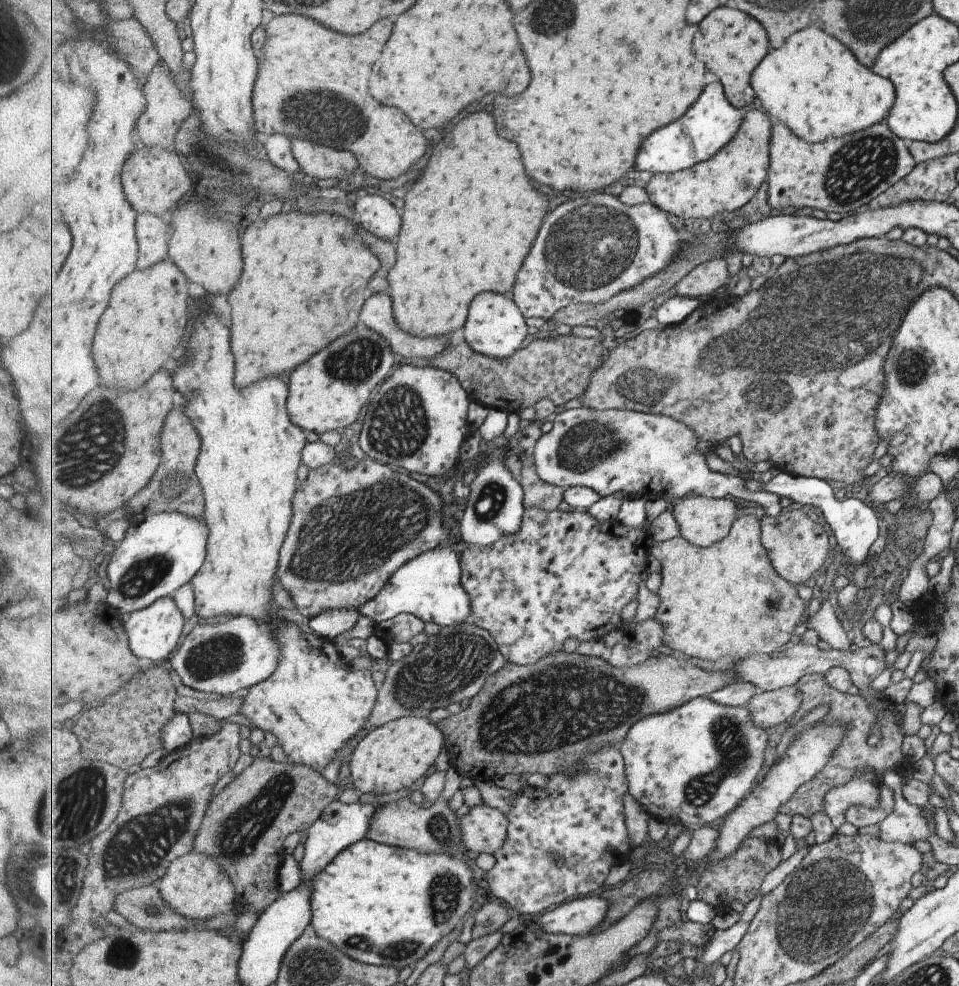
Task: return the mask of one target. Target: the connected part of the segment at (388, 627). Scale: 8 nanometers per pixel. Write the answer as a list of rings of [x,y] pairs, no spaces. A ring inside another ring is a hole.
[[[402,613],[392,621],[379,623],[378,634],[374,636],[378,635],[392,645],[394,642],[410,642],[424,630],[426,630],[426,621],[423,618],[410,613]]]

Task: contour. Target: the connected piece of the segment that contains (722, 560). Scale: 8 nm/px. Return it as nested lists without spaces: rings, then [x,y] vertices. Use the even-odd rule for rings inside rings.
[[[746,514],[738,517],[732,525],[730,534],[723,538],[723,541],[717,542],[709,547],[699,547],[693,542],[690,542],[684,535],[677,536],[675,539],[669,541],[656,541],[653,548],[653,554],[656,558],[661,560],[663,566],[664,582],[658,592],[661,604],[657,612],[651,618],[659,620],[659,623],[667,626],[667,644],[676,654],[681,656],[694,656],[704,660],[722,660],[722,658],[745,657],[746,655],[758,654],[774,654],[782,651],[796,641],[796,628],[808,618],[808,603],[800,598],[798,594],[799,586],[792,581],[784,578],[777,567],[774,566],[773,559],[770,558],[769,550],[763,542],[763,521],[754,514]]]

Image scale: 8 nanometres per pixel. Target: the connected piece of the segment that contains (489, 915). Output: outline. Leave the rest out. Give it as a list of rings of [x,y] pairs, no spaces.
[[[492,896],[485,900],[474,915],[472,940],[498,932],[498,928],[504,926],[510,920],[510,914],[505,913],[508,912],[504,908],[505,905],[507,905],[505,902]]]

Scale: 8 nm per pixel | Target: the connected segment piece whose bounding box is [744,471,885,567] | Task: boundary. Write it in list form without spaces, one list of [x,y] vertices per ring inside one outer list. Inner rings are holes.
[[[781,471],[771,481],[764,484],[760,480],[749,479],[744,475],[747,488],[752,491],[775,492],[780,497],[791,498],[794,502],[800,504],[810,504],[817,507],[822,513],[822,521],[831,526],[832,534],[840,546],[840,552],[844,557],[846,566],[864,565],[867,556],[873,551],[872,544],[878,544],[881,539],[881,533],[884,532],[884,524],[876,507],[870,503],[864,503],[860,498],[848,497],[838,500],[834,497],[832,489],[825,486],[825,480],[818,477],[798,476],[788,471]]]

